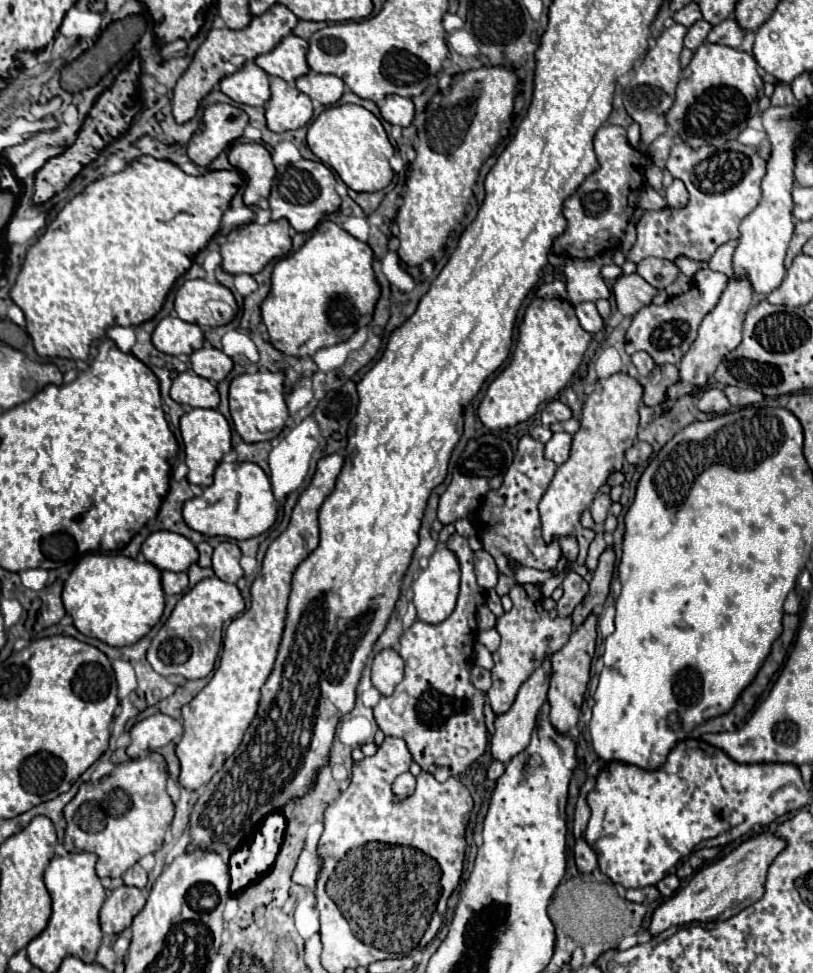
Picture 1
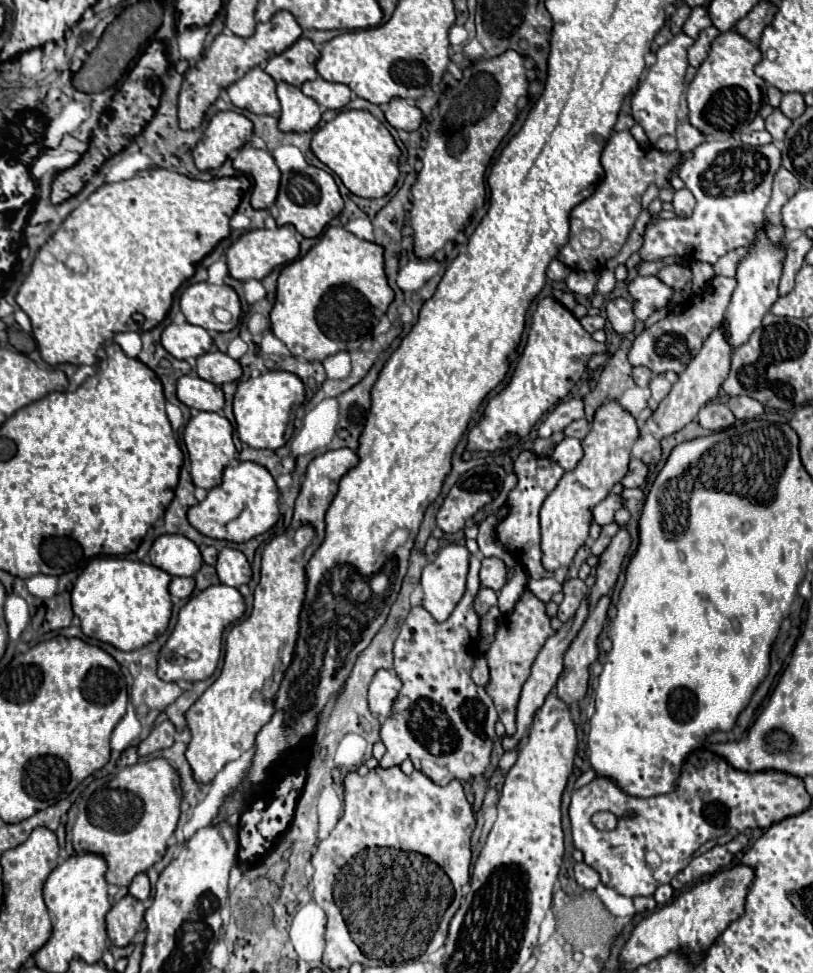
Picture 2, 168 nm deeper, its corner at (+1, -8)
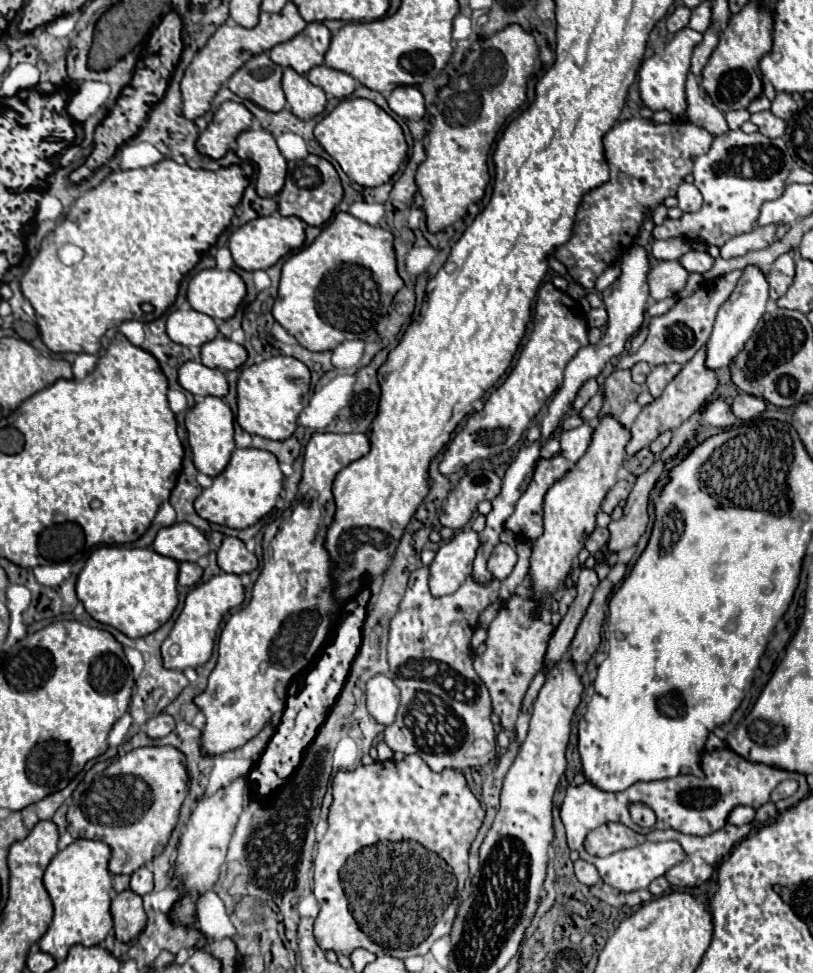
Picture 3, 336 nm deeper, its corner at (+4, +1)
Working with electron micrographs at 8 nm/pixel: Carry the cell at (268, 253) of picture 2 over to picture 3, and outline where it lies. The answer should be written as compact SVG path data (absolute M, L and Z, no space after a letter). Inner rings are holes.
M264 216L264 218L256 218L250 220L248 224L240 226L232 236L230 236L230 252L232 258L236 262L238 268L254 272L254 270L266 270L270 266L274 266L282 256L290 254L292 250L300 248L304 244L304 228L306 224L296 218L296 216Z

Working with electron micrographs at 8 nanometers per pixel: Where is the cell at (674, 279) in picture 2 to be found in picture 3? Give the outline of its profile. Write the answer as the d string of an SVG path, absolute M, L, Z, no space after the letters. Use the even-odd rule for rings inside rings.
M690 250L688 254L684 254L680 262L686 270L698 272L698 274L706 274L714 266L714 258L708 252L698 252L698 250Z

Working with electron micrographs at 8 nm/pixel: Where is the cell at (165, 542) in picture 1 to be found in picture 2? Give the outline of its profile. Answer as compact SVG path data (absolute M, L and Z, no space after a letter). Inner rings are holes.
M183 535L157 537L149 549L149 559L173 577L193 577L203 565L199 547Z

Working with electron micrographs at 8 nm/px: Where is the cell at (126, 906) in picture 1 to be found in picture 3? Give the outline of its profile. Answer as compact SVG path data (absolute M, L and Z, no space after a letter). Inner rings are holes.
M124 890L112 900L112 916L116 938L120 942L132 942L146 928L142 898L132 890Z

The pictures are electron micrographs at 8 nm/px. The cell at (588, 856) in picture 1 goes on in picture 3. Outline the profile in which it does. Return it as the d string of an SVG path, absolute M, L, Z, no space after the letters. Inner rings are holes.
M576 860L576 862L574 862L574 870L576 870L578 880L580 880L582 884L586 884L586 886L594 886L594 884L600 880L596 866L592 866L592 864L584 862L584 860Z

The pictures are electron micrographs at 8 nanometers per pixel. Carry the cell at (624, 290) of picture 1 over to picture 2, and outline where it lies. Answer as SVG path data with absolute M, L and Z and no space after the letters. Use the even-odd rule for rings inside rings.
M635 277L629 283L629 295L633 299L633 313L639 321L645 321L653 311L665 307L671 297L671 287L655 277Z

